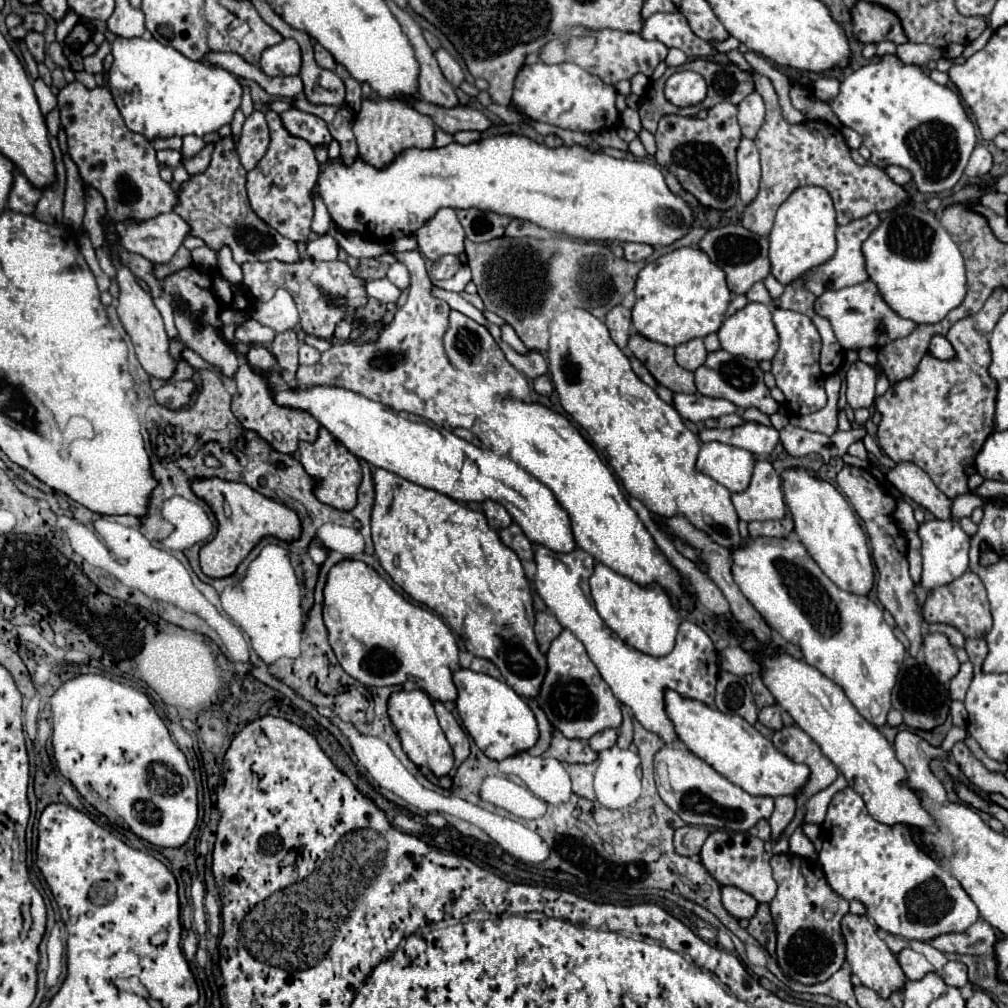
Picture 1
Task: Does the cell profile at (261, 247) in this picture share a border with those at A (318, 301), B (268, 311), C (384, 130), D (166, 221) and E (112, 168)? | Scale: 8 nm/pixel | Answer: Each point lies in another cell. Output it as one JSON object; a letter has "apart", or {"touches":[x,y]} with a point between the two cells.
{"A":{"touches":[271,259]},"B":"apart","C":"apart","D":{"touches":[184,219]},"E":{"touches":[178,200]}}

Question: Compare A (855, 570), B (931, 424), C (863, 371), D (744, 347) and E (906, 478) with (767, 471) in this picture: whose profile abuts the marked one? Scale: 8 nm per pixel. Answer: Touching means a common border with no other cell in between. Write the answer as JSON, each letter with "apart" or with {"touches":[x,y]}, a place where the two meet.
{"A":{"touches":[782,494]},"B":"apart","C":"apart","D":"apart","E":"apart"}

